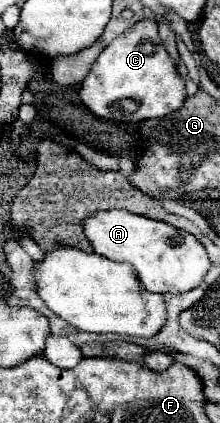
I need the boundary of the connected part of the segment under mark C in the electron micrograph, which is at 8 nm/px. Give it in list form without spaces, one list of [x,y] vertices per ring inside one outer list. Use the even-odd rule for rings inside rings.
[[[139,20],[117,36],[93,62],[79,88],[81,102],[99,118],[143,122],[175,112],[185,100],[185,84],[157,34],[157,20]]]

